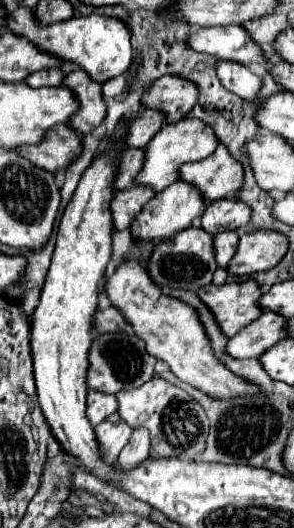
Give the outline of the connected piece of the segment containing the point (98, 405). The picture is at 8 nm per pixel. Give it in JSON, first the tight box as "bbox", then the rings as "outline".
{"bbox":[86,389,118,425],"outline":[[[88,389],[86,405],[88,405],[88,407],[86,407],[86,415],[88,415],[90,423],[92,423],[92,425],[98,425],[98,423],[102,423],[110,413],[116,411],[118,401],[116,401],[114,395]]]}

